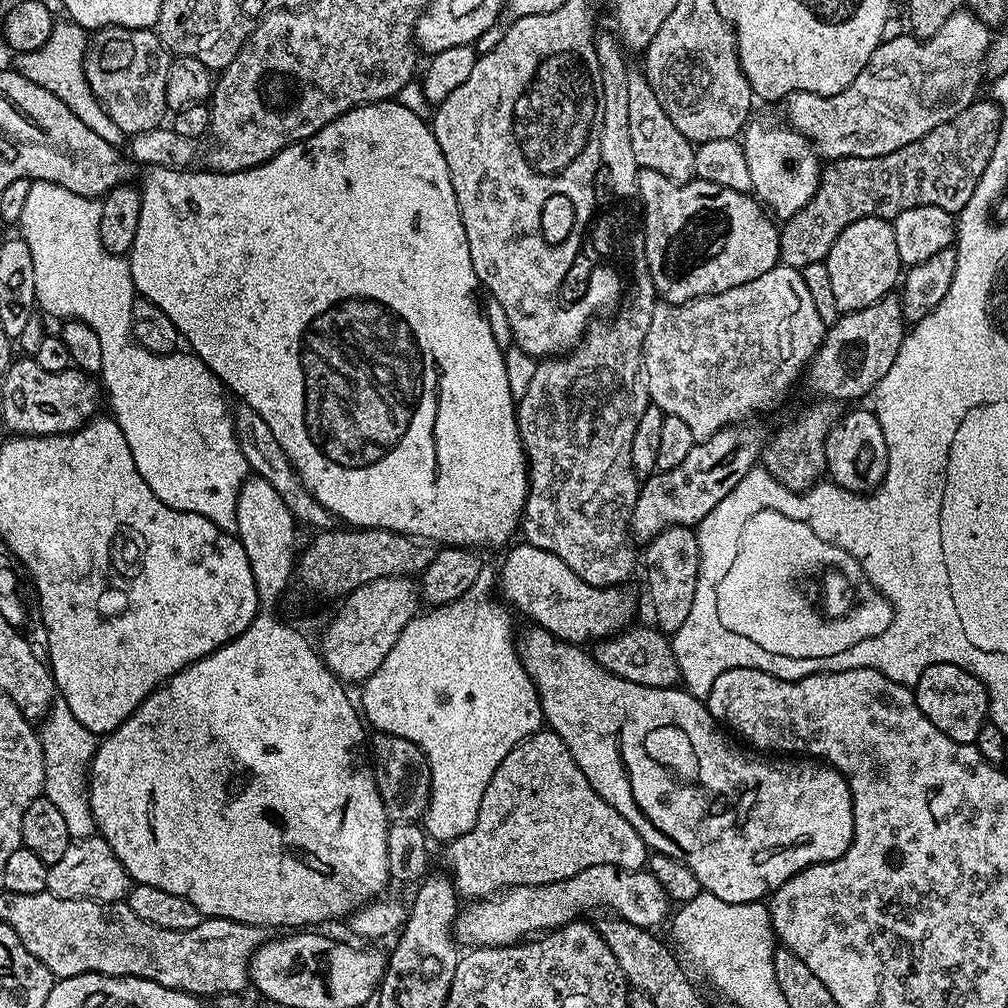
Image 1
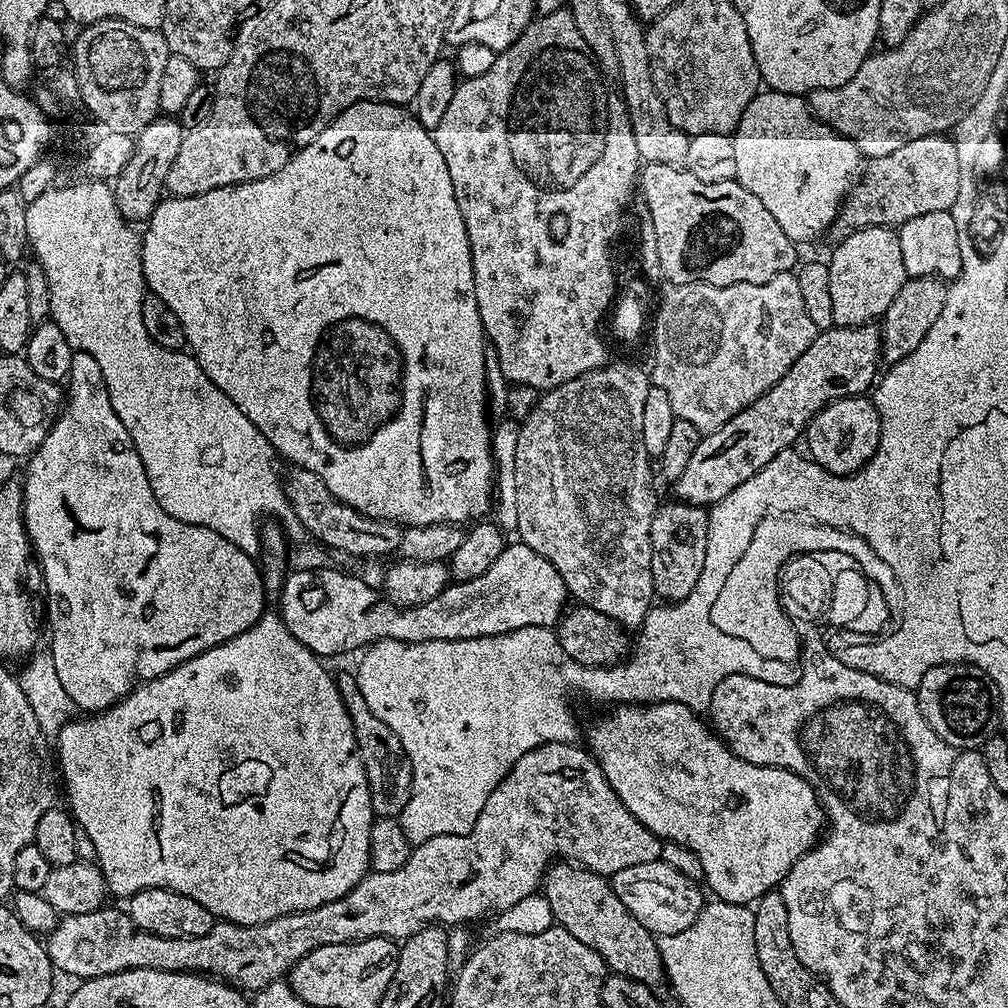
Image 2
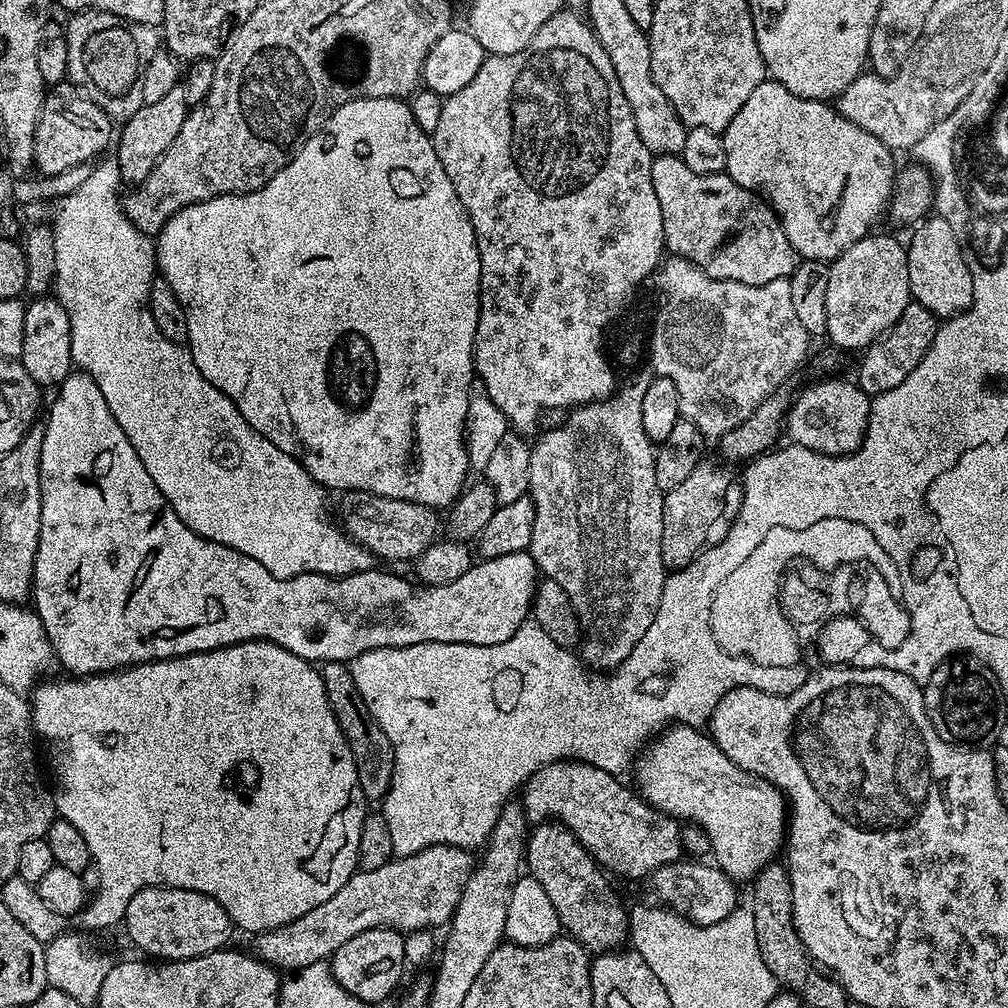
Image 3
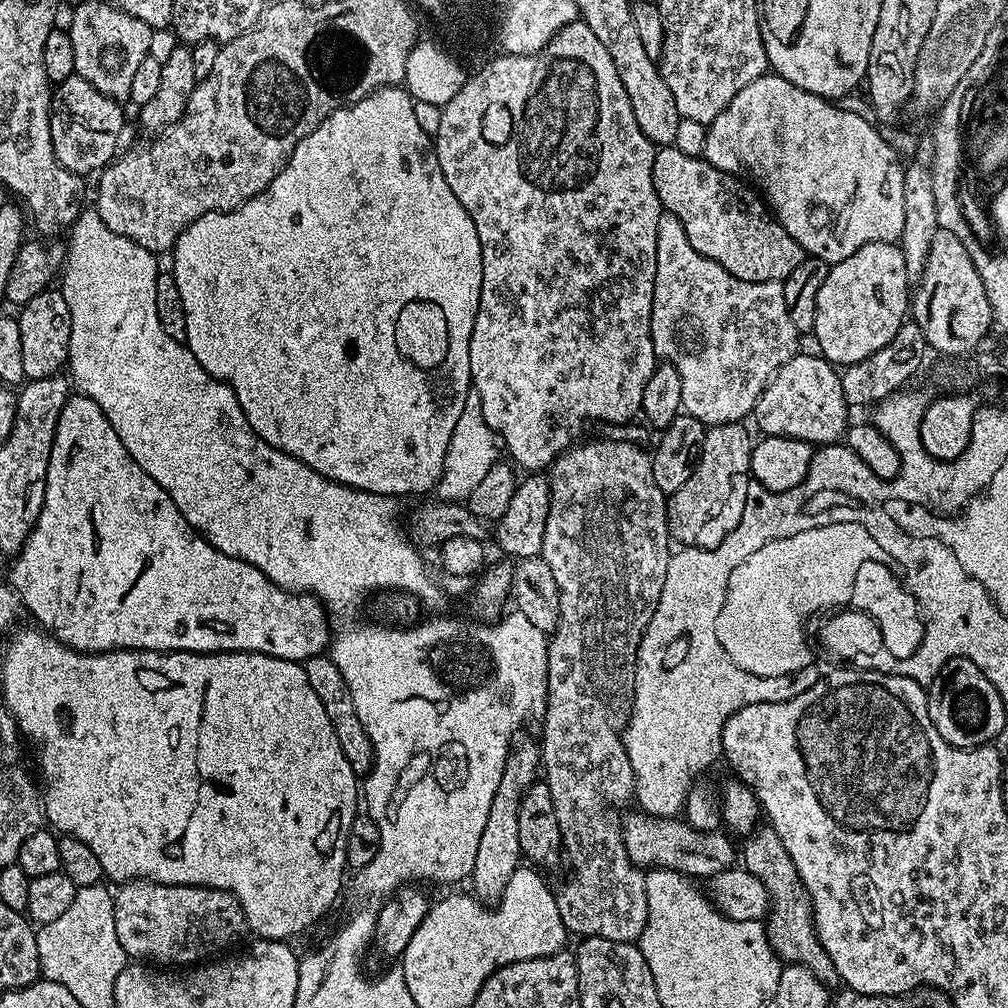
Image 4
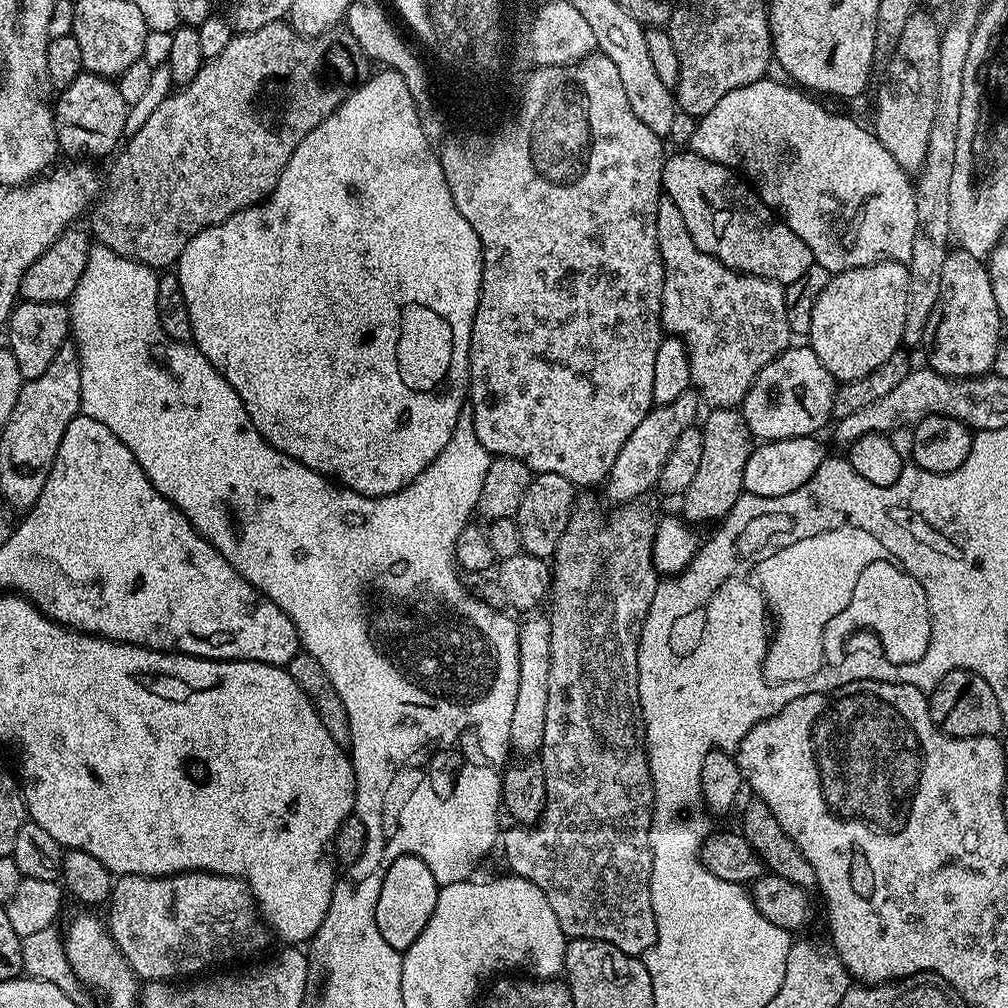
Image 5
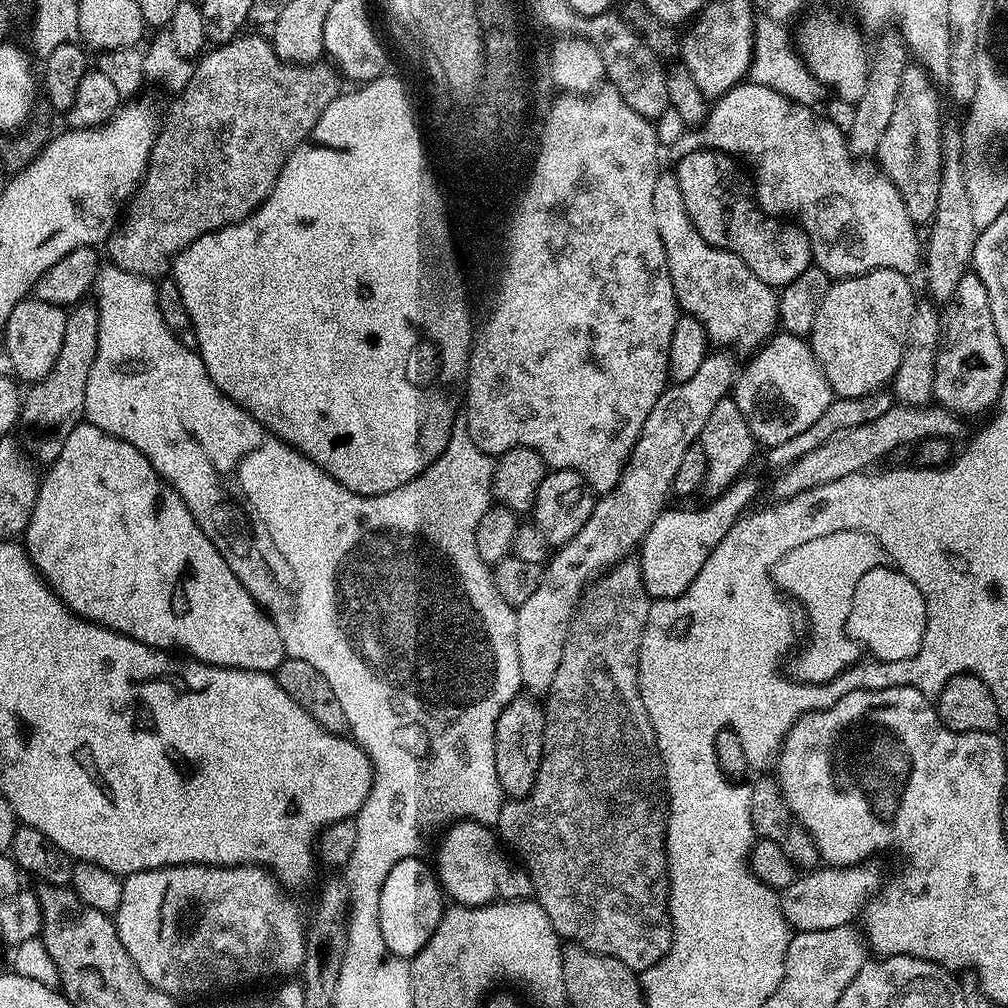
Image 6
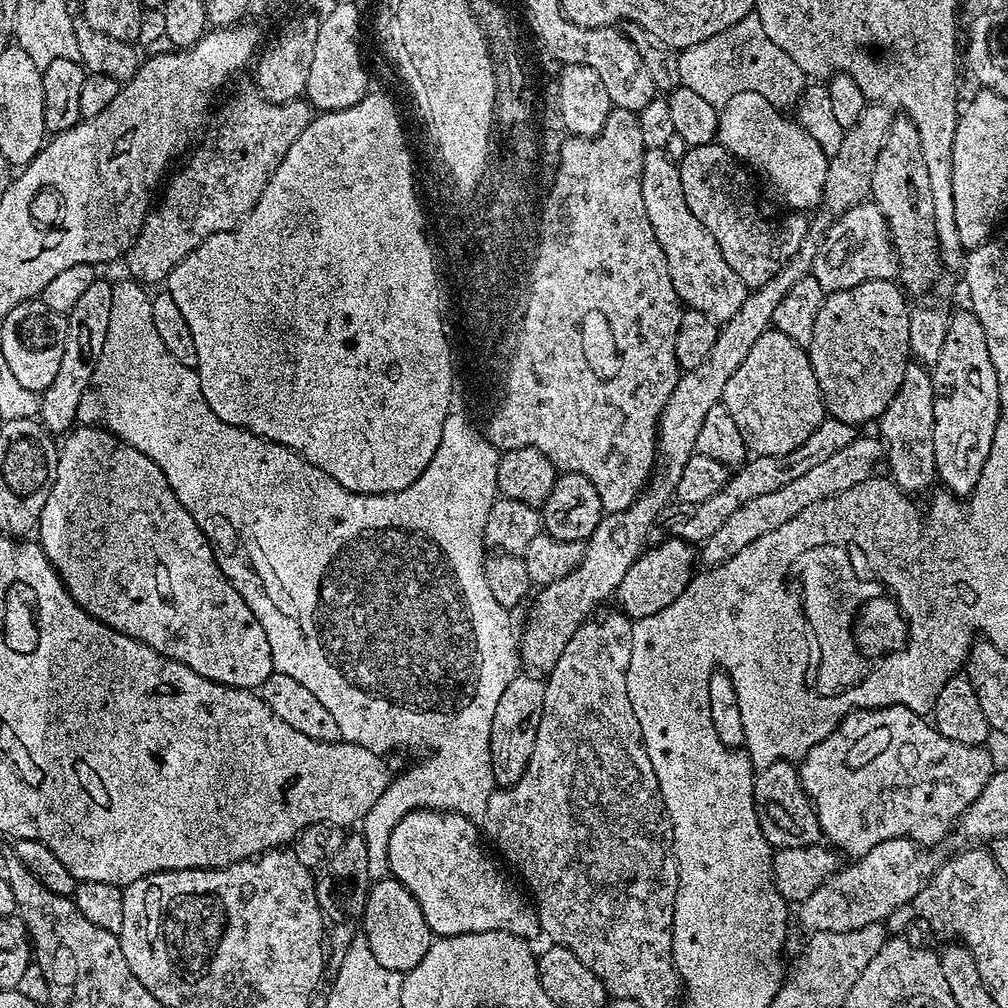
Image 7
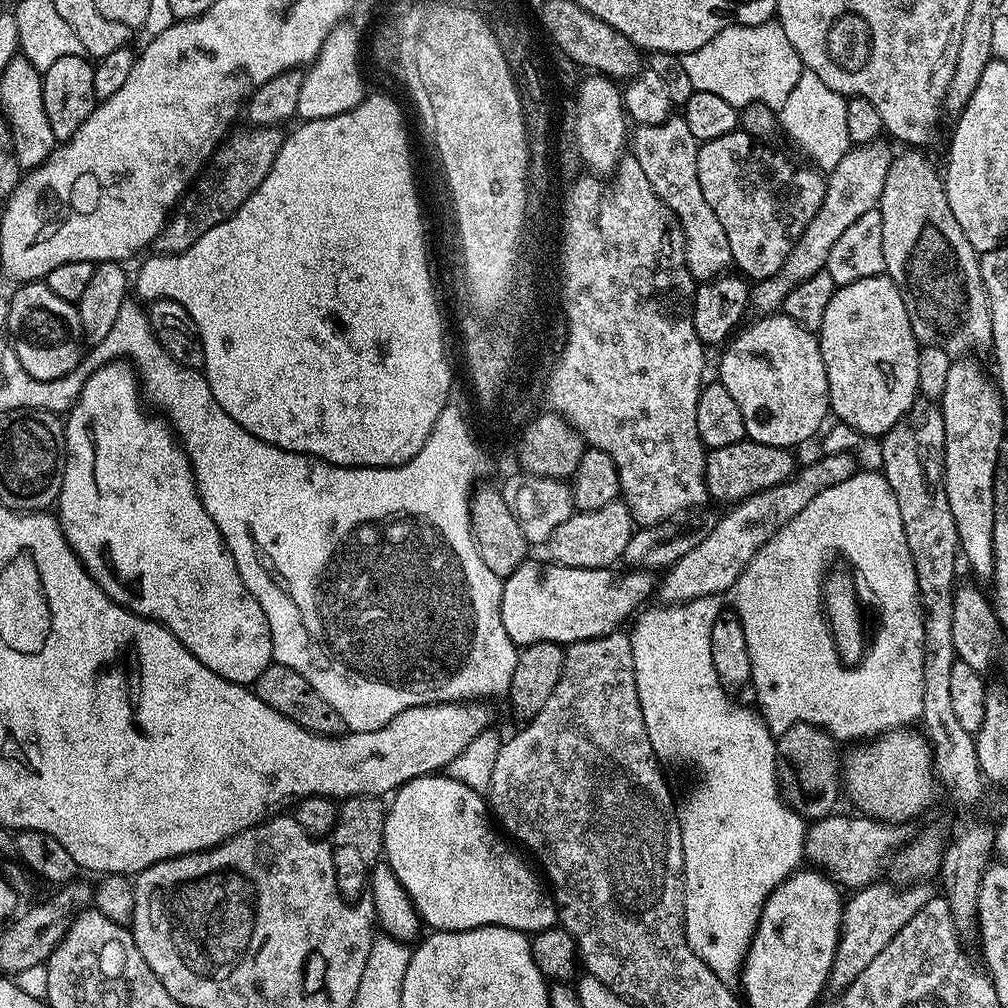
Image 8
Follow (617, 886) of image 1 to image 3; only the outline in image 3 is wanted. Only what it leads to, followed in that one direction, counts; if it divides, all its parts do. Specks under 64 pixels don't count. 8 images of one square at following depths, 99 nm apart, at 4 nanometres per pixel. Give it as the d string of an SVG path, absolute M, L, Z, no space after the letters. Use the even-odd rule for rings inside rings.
M681 858L674 864L667 864L658 870L654 870L650 877L652 883L652 892L657 896L661 905L667 906L671 911L675 912L677 917L689 920L689 925L705 928L706 926L714 926L718 922L722 922L730 915L731 912L737 911L736 904L736 888L737 881L729 878L726 873L717 868L712 862L697 862L692 858Z

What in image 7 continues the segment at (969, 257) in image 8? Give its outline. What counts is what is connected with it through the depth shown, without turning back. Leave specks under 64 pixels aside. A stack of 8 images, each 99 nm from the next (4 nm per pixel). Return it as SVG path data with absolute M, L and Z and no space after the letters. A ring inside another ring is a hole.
M897 115L892 121L890 138L886 138L886 146L882 146L878 166L874 168L871 195L888 219L892 245L898 259L899 279L905 285L913 284L916 288L930 283L940 272L942 257L941 232L936 227L934 210L932 162L924 149L919 124L907 115Z

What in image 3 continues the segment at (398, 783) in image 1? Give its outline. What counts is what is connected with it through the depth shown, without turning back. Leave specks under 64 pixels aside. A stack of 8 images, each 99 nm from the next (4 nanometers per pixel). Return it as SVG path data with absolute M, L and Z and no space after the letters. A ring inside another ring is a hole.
M327 661L320 668L320 677L322 686L326 686L330 710L334 710L334 718L338 718L338 726L350 746L350 754L354 754L354 766L358 770L358 782L362 786L365 801L383 801L394 778L394 746L390 746L390 738L386 738L378 722L374 722L374 718L369 714L362 694L358 694L352 669L345 661Z

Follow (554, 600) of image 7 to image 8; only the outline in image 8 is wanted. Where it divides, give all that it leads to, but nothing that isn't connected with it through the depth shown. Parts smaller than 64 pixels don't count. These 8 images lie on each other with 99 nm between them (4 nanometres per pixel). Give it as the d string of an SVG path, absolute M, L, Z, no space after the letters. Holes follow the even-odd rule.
M881 138L871 140L869 144L849 147L842 162L838 162L838 166L830 169L824 185L822 206L818 206L818 214L810 218L806 230L794 242L778 274L765 280L757 280L751 285L750 308L753 313L756 311L760 316L779 313L784 307L790 290L794 290L794 286L827 269L830 250L834 247L834 242L842 238L842 233L849 226L854 226L854 222L858 222L862 214L877 211L882 198L882 186L886 186L886 174L894 159L894 152L888 149L887 143L889 144L887 139Z

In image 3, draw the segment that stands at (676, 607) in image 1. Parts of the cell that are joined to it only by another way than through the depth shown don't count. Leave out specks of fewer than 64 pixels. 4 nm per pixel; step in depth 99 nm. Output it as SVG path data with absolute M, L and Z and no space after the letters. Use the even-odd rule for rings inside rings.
M711 458L701 460L679 486L664 493L662 562L665 569L679 570L692 563L717 533L731 526L732 519L738 514L744 493L741 481L737 473L735 476L728 469L731 467L727 463L719 463L715 464ZM716 531L718 532L715 534Z

